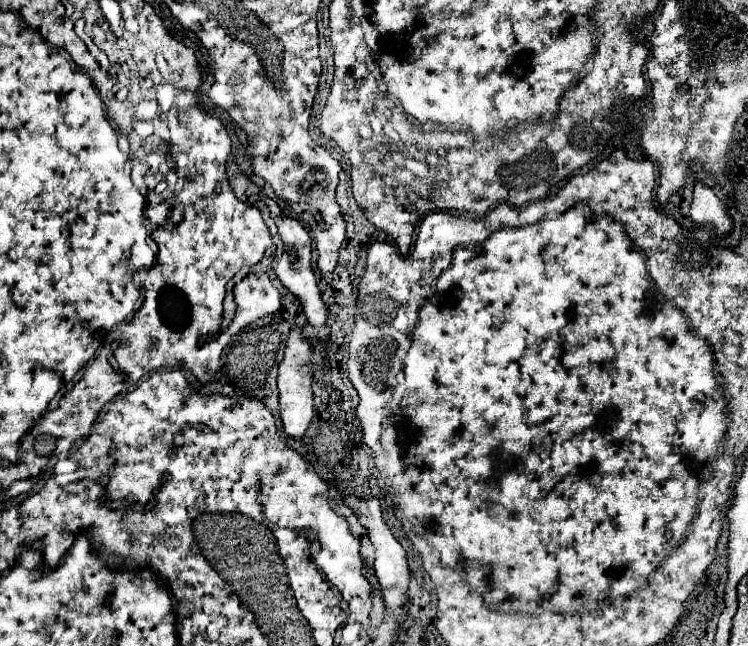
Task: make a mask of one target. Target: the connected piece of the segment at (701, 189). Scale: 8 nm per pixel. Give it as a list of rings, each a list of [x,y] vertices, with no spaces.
[[[694,181],[690,217],[698,225],[712,225],[716,235],[726,235],[732,229],[732,221],[726,215],[724,205],[716,197],[716,193],[700,181]]]

